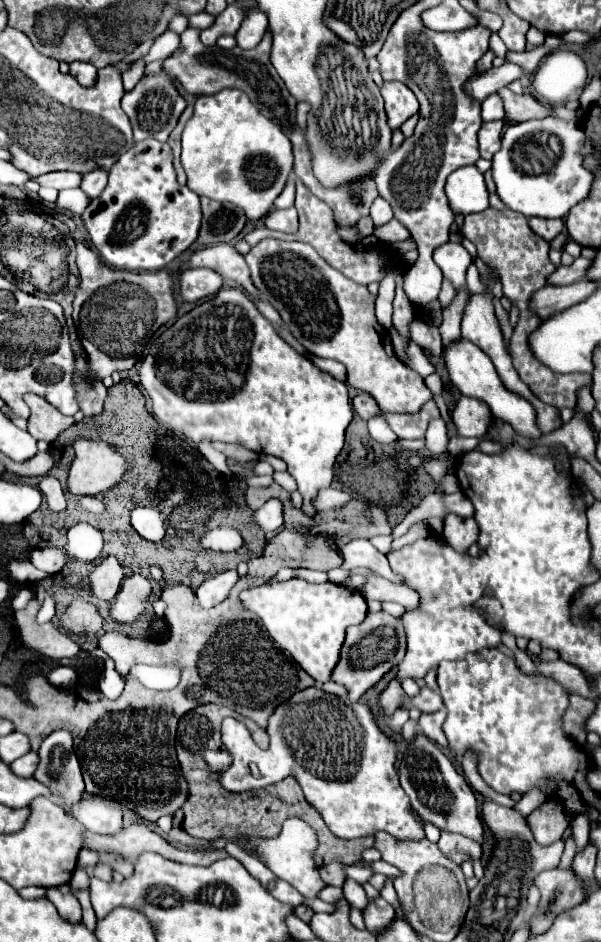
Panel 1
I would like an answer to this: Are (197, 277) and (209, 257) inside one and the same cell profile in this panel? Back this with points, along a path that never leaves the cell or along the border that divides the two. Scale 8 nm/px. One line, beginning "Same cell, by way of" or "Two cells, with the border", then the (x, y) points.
Two cells, with the border (181, 270), (186, 271), (192, 270), (192, 268), (207, 268), (220, 274), (220, 276), (222, 276), (222, 278), (227, 283)

